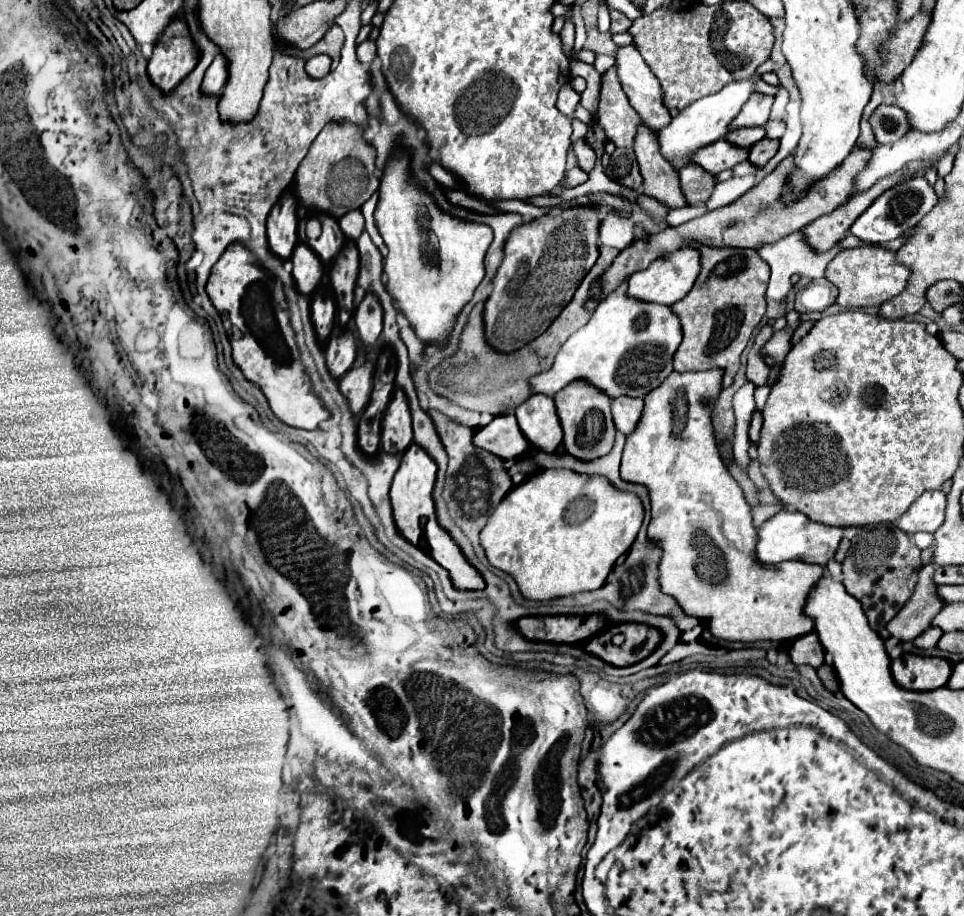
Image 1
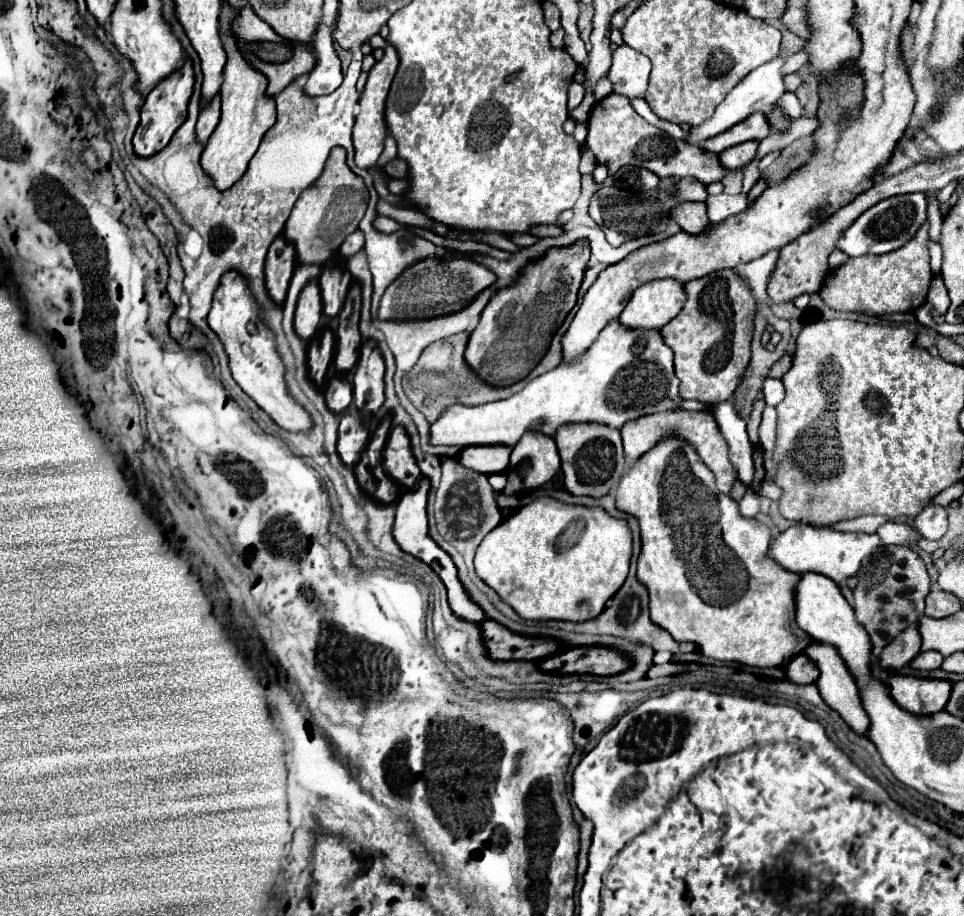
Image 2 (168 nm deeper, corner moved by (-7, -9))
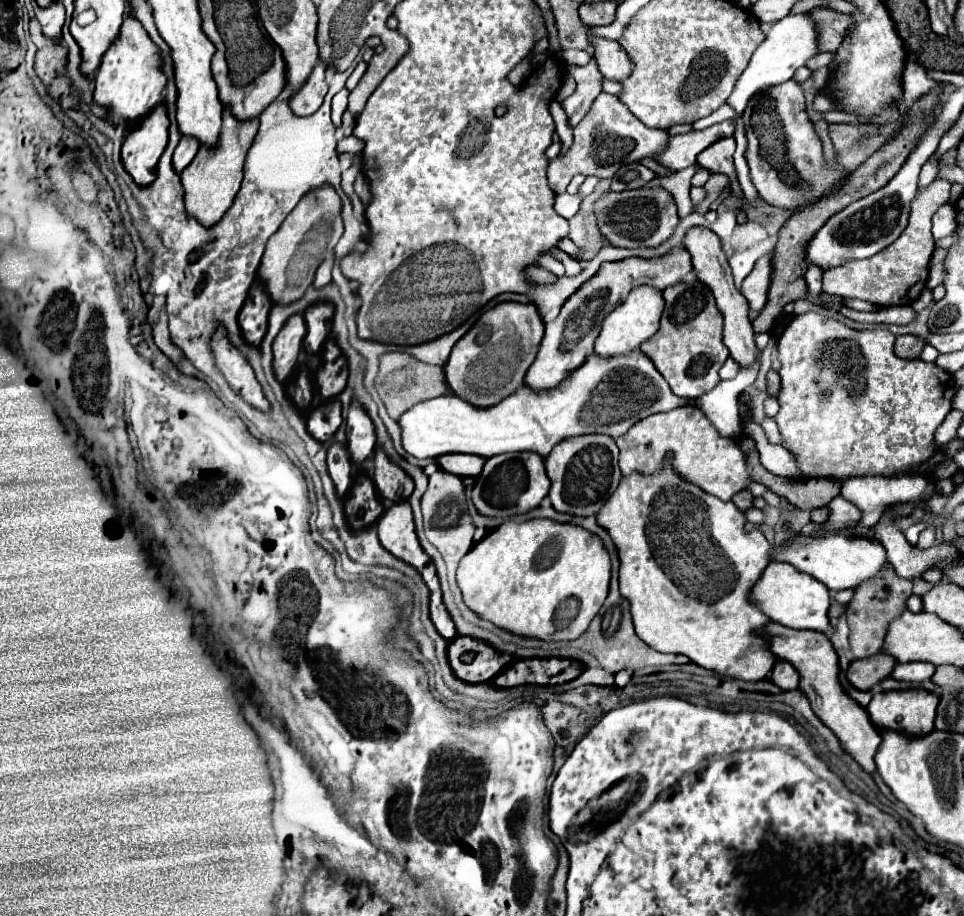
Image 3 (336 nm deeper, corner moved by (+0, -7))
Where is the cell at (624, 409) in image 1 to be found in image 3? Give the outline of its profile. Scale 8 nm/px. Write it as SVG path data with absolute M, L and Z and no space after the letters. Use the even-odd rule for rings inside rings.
M681 406L669 412L653 414L651 418L643 418L627 434L617 438L617 446L621 450L619 468L623 476L629 476L631 472L655 474L659 468L663 468L667 452L671 452L675 454L671 458L673 472L699 486L707 494L717 496L719 500L731 500L733 494L747 488L751 482L747 454L741 450L739 440L719 436L719 432L697 406Z

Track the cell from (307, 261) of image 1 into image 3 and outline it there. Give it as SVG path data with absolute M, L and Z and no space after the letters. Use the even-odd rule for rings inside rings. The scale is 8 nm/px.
M293 316L273 340L273 372L279 382L285 382L287 376L291 374L301 352L303 336L305 336L305 322L301 316Z

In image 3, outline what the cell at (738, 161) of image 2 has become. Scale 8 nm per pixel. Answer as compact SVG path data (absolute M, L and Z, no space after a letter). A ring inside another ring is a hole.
M721 138L721 140L713 142L713 146L707 146L697 156L697 164L701 164L703 168L707 168L711 172L727 174L731 178L731 192L735 194L735 198L743 198L743 192L741 192L739 182L737 182L737 172L733 166L733 152L735 152L735 140Z

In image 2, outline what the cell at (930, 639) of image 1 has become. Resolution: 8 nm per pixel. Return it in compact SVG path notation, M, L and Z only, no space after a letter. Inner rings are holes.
M920 652L910 662L910 666L916 670L934 670L934 668L940 668L942 660L944 660L944 656L940 656L940 652Z

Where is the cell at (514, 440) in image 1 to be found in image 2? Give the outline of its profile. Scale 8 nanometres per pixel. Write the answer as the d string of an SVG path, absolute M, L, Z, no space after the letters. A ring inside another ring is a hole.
M468 446L460 452L460 462L482 474L498 474L508 468L510 452L508 446Z

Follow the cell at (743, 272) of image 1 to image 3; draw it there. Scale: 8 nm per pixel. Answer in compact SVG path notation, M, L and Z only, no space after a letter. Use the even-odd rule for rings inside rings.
M703 282L675 284L663 292L665 310L661 328L649 342L641 344L641 352L653 360L661 376L667 380L671 392L681 398L695 400L713 390L719 382L719 368L729 358L723 344L723 314L715 306L715 298Z

